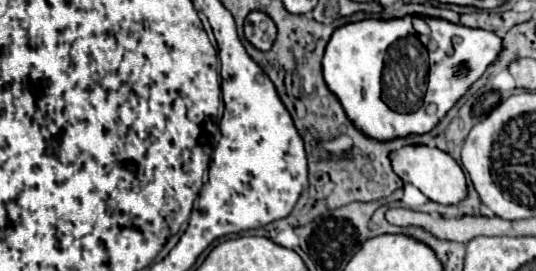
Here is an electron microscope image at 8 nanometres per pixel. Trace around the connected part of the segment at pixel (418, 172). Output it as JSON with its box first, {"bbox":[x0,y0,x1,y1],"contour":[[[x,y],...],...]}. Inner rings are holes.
{"bbox":[390,144,466,204],"contour":[[[408,144],[390,152],[390,164],[392,164],[392,170],[404,182],[414,184],[428,200],[434,200],[438,204],[456,204],[466,196],[466,176],[462,168],[456,164],[452,156],[448,156],[446,152],[438,148],[422,146],[422,144]]]}

